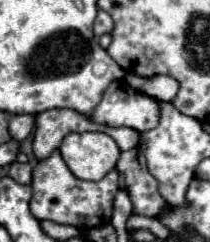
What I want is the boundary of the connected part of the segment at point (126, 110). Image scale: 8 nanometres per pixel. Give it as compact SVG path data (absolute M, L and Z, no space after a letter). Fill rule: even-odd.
M113 81L105 89L91 119L109 127L131 127L145 133L159 123L159 115L161 109L153 97L139 93L127 81Z

